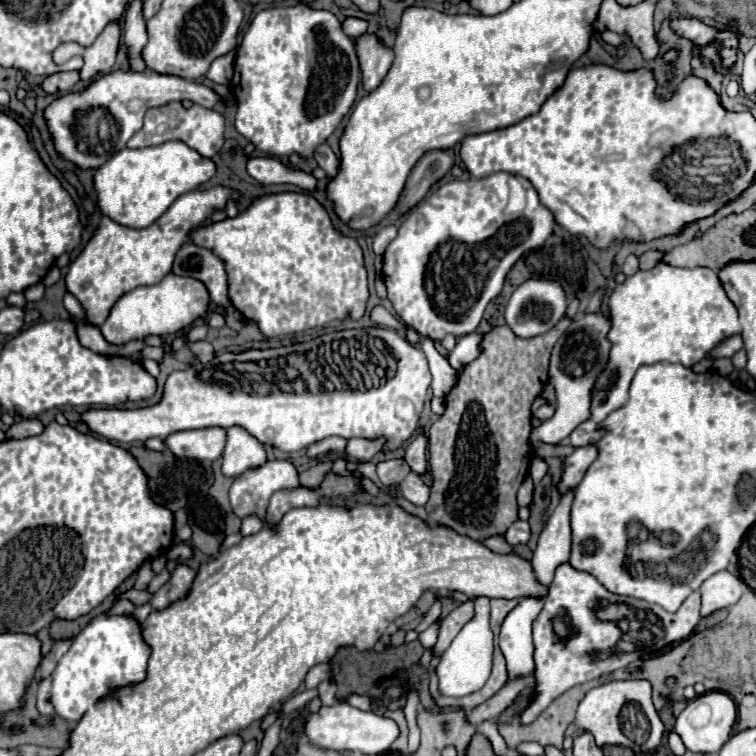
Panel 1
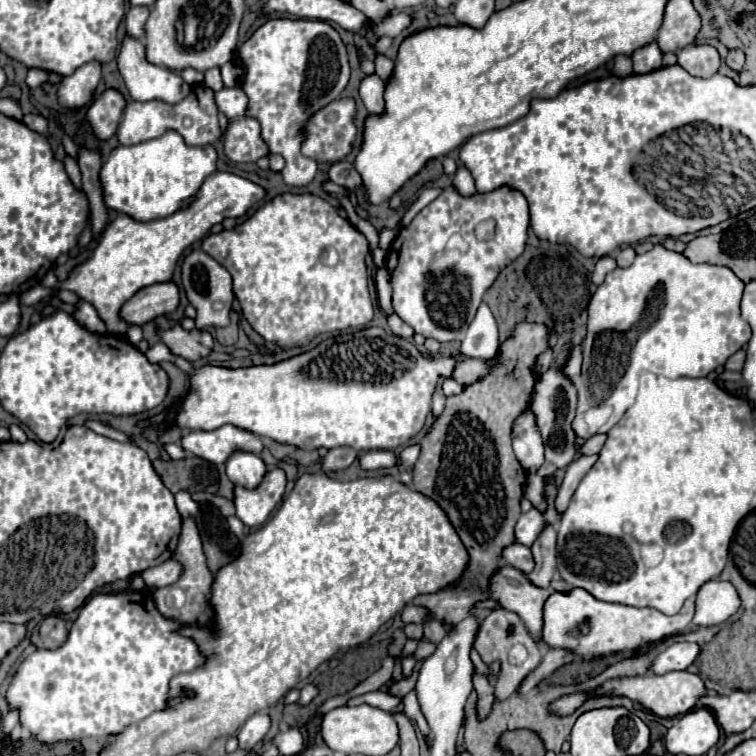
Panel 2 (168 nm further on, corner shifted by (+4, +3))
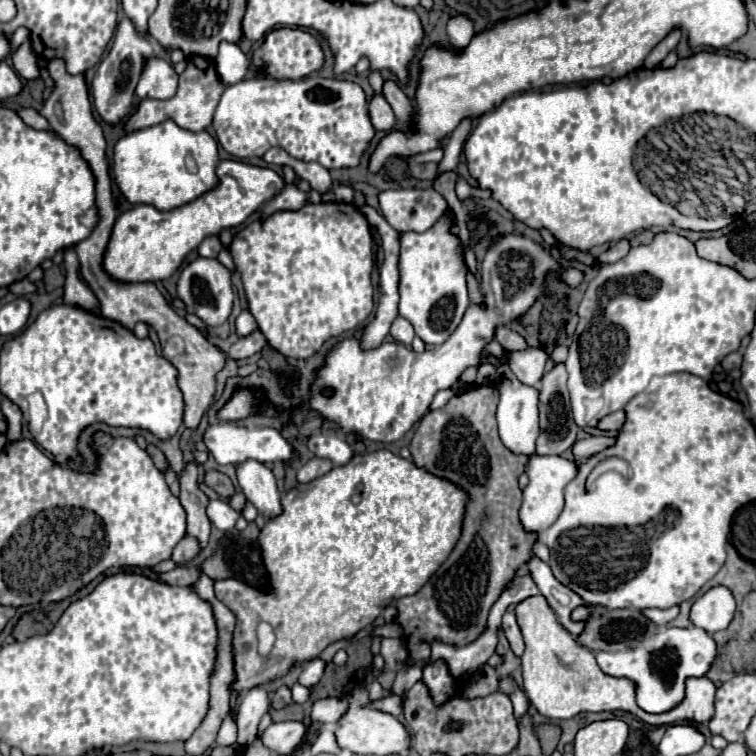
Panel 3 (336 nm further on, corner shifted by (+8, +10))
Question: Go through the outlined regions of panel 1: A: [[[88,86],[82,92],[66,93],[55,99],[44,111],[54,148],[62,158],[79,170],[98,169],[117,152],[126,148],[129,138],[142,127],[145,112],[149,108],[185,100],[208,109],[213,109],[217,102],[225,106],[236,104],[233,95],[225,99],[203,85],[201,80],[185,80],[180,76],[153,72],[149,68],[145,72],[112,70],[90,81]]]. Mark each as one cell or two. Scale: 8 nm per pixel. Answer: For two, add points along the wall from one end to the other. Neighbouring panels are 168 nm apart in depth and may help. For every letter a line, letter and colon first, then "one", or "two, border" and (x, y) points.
A: one

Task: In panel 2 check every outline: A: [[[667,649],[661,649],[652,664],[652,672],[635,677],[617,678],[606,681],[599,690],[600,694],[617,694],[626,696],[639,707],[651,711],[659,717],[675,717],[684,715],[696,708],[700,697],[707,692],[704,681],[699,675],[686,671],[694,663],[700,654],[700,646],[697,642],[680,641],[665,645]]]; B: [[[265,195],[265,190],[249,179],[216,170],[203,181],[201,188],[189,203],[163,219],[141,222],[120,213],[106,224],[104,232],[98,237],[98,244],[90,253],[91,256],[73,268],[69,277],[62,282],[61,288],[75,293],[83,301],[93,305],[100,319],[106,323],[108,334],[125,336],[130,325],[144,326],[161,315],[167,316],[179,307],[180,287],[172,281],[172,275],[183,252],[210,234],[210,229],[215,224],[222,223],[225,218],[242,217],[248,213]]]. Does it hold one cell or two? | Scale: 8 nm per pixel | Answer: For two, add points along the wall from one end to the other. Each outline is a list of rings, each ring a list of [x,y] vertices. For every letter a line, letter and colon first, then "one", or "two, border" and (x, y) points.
A: two, border (685, 670), (669, 670), (660, 674), (651, 672)
B: two, border (171, 279), (169, 278), (139, 288), (118, 309), (118, 316), (129, 326)

